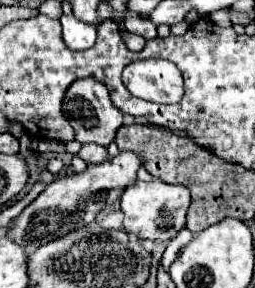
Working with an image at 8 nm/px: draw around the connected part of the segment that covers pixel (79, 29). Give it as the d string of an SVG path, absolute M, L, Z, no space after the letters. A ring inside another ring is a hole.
M62 16L60 18L62 28L64 28L64 42L72 50L86 50L92 48L96 42L96 28L88 26L88 22L80 22L78 18Z

